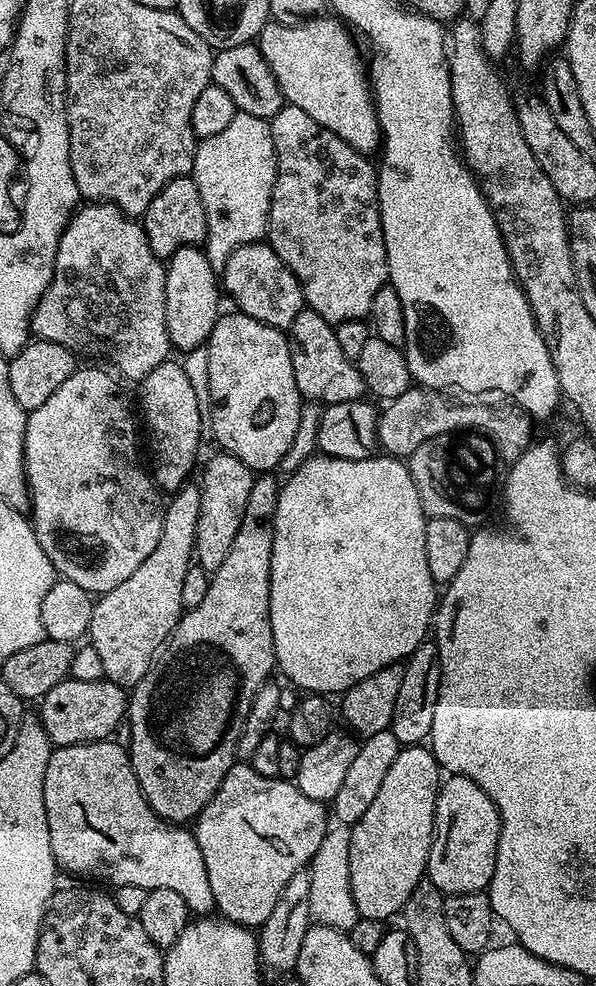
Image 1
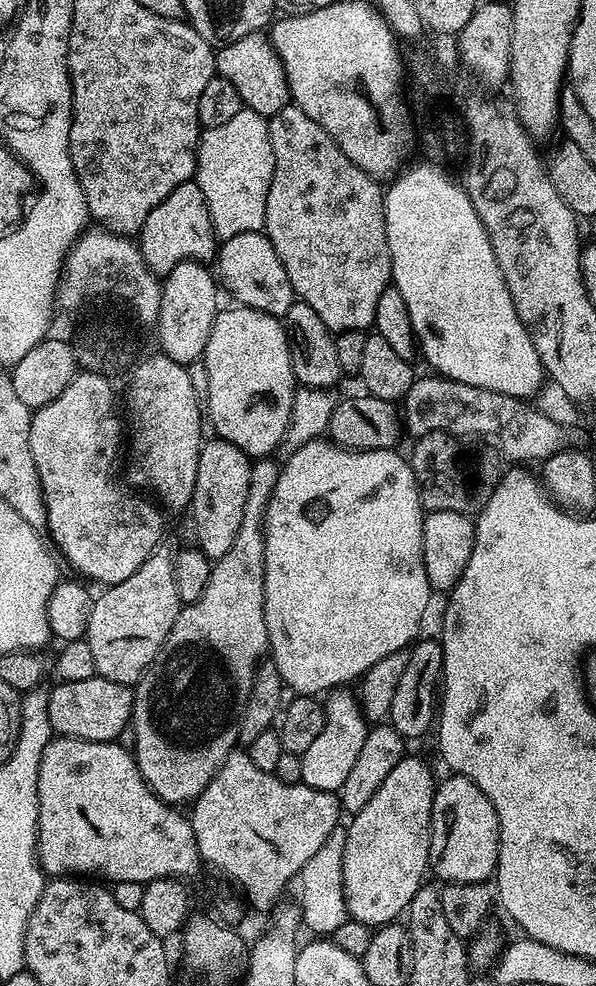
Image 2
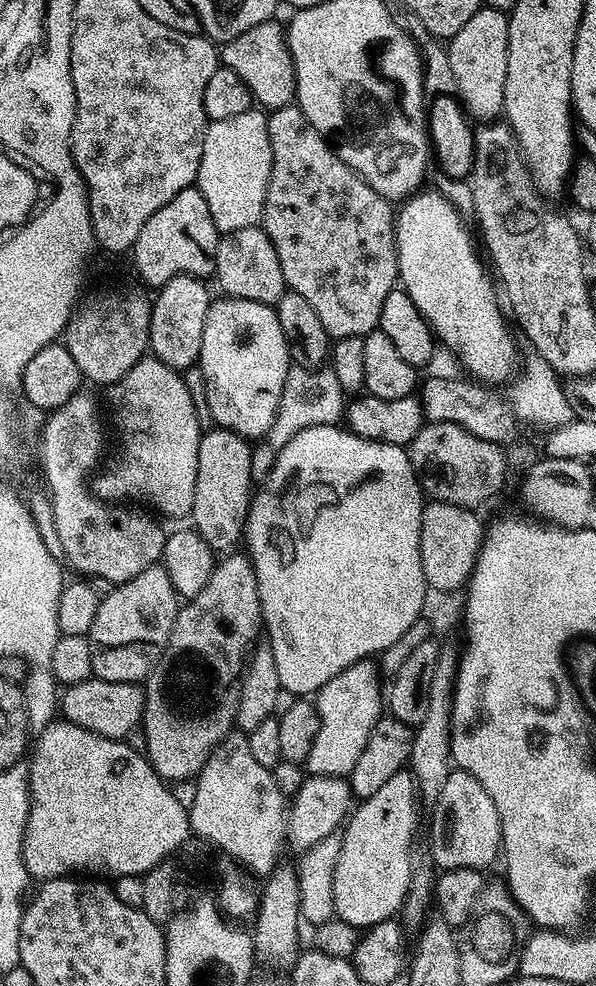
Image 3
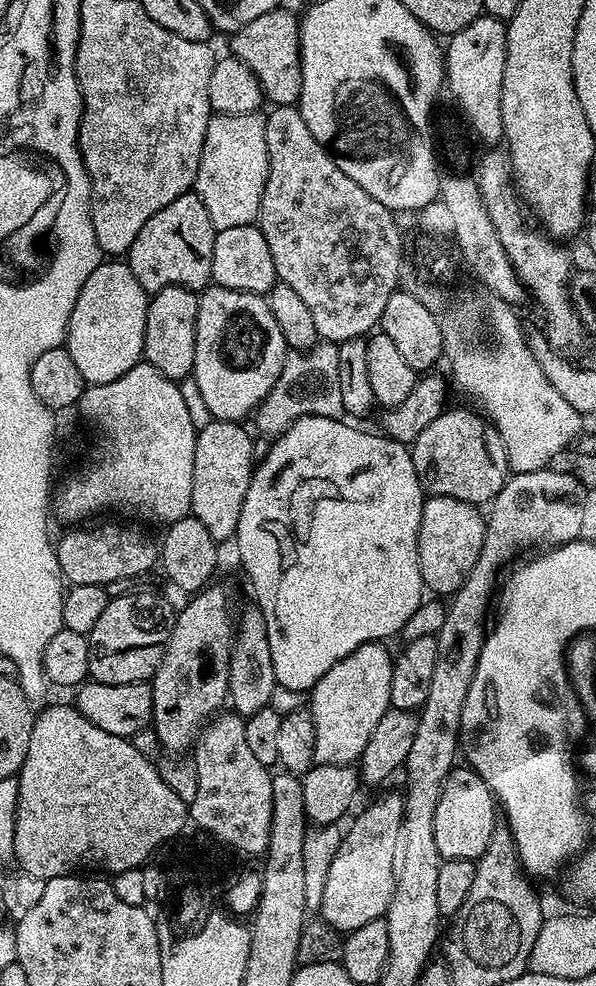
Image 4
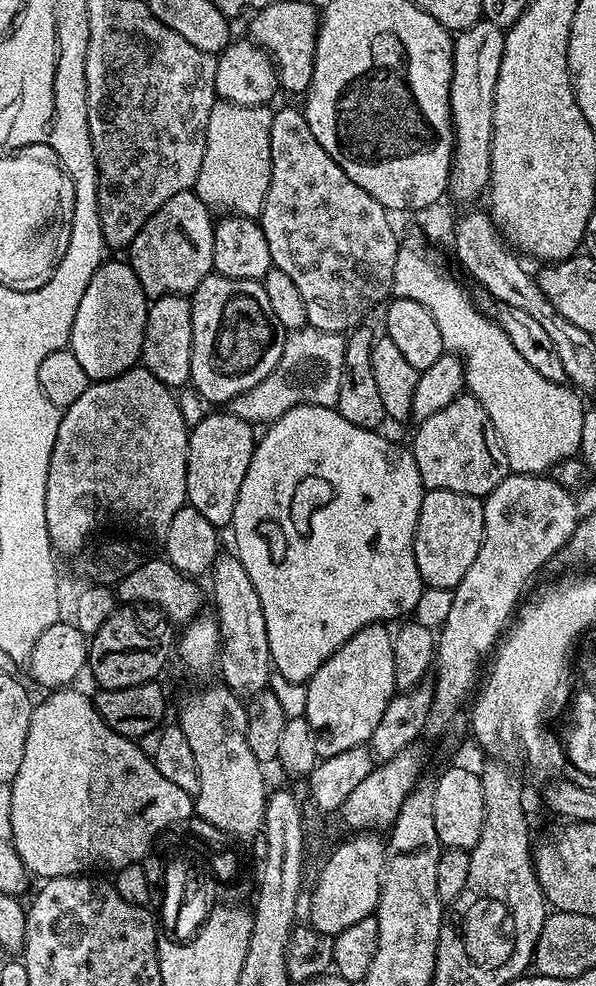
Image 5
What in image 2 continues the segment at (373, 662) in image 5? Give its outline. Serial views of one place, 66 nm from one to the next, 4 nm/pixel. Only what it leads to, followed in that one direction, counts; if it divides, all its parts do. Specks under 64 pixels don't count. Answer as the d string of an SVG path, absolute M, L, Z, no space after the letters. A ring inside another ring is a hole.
M336 690L323 701L325 712L325 728L318 738L299 755L302 762L302 778L300 783L314 790L326 790L339 793L342 782L354 770L354 761L362 751L362 742L366 742L366 734L370 727L360 709L360 701L355 691Z

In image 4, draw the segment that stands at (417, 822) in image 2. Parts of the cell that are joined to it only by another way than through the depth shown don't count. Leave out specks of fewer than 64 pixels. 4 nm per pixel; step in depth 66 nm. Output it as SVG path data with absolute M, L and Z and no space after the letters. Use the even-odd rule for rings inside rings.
M399 791L380 796L340 837L338 854L330 862L330 874L326 874L325 892L322 893L322 906L318 910L321 921L335 928L341 934L358 930L366 922L381 919L390 906L394 894L394 846L398 843L398 830L404 817L404 797Z

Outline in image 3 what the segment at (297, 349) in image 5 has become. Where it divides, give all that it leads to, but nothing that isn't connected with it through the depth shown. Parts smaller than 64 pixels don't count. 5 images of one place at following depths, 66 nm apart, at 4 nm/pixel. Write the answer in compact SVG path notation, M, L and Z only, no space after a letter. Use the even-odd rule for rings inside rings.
M293 365L289 369L286 385L283 387L279 412L266 438L279 449L288 443L290 438L294 438L304 429L309 429L310 426L337 425L343 419L345 412L345 390L330 368L312 369Z

